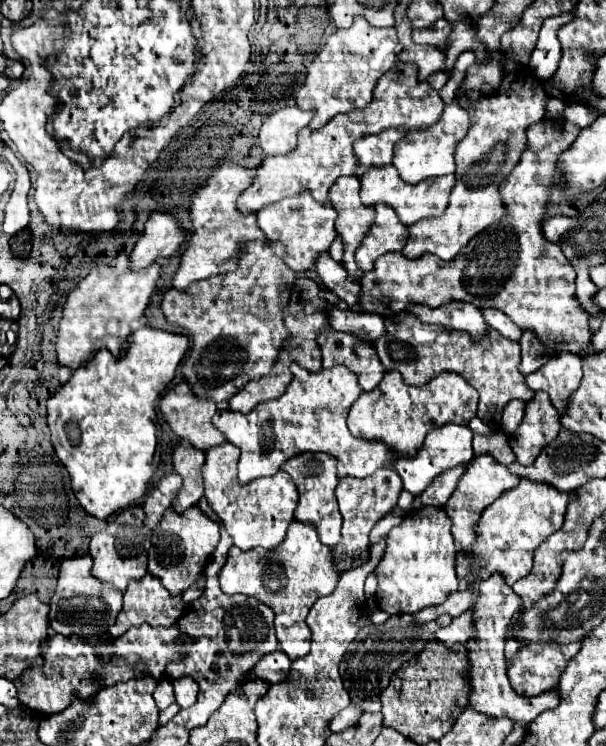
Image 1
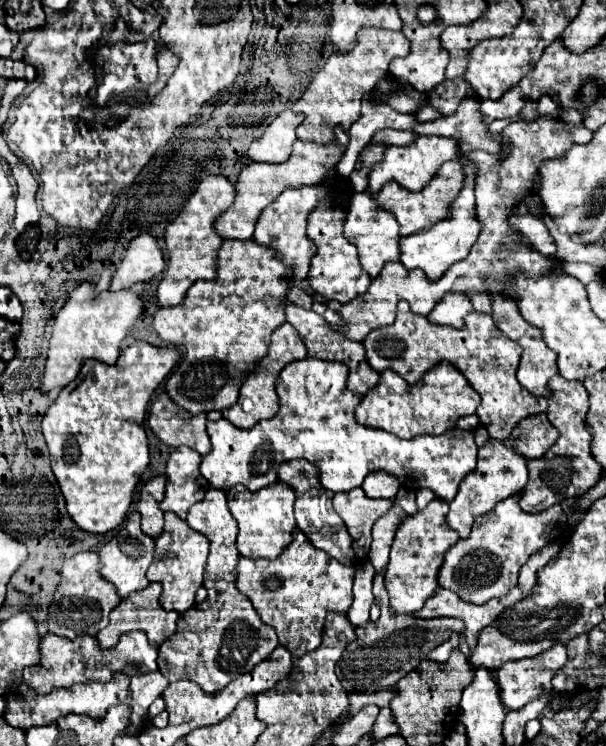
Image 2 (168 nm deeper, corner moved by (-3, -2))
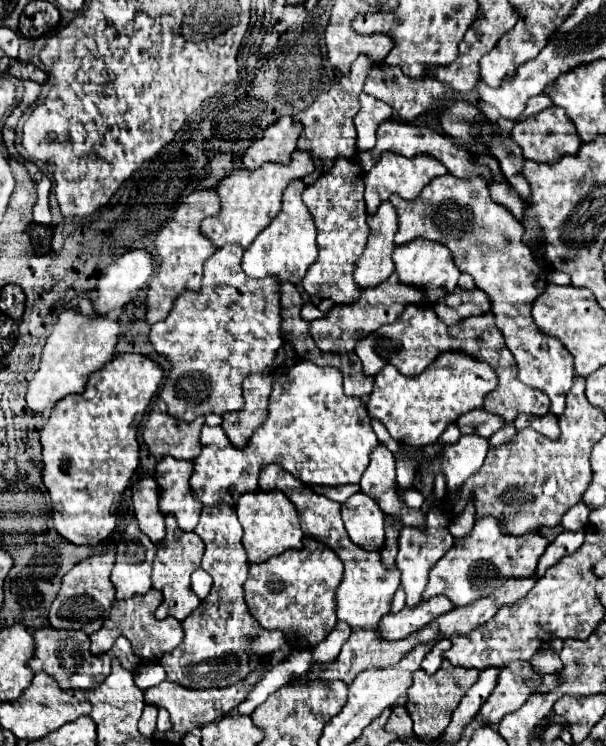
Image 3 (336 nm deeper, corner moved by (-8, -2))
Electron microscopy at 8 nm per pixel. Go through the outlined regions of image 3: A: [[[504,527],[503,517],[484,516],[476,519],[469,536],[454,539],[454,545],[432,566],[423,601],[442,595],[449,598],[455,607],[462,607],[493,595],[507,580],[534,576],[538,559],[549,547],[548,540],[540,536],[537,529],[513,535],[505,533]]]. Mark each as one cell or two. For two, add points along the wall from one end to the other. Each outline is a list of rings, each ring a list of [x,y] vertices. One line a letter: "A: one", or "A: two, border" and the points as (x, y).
A: one

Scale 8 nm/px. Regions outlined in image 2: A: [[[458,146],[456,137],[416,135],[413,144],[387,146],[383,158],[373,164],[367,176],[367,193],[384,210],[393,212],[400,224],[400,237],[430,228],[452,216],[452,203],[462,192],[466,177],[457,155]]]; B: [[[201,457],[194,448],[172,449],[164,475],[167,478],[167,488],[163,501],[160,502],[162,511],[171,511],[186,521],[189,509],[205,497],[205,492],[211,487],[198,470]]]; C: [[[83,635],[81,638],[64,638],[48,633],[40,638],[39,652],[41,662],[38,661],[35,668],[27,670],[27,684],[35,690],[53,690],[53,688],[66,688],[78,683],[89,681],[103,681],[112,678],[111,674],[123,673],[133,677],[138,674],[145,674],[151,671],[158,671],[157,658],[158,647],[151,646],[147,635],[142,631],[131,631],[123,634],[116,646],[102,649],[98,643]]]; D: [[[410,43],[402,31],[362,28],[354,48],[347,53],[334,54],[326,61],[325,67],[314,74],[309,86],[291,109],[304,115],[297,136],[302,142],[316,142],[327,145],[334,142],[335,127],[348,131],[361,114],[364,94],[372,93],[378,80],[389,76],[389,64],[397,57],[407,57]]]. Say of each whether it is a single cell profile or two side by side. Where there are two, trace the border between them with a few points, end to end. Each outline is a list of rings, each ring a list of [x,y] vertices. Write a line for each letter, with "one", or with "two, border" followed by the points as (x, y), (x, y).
A: two, border (458, 158), (447, 160), (418, 191), (410, 191), (396, 181), (388, 181), (374, 197)
B: one
C: one
D: one

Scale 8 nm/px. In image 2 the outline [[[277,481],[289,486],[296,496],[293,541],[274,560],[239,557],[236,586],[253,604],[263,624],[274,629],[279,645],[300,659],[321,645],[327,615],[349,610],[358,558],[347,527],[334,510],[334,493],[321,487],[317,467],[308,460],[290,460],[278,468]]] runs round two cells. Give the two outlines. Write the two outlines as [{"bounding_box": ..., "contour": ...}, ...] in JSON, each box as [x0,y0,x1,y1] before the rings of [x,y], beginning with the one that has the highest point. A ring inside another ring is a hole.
[{"bounding_box":[277,460,358,566],"contour":[[[290,460],[290,462],[281,464],[278,468],[277,481],[294,490],[296,496],[294,501],[296,529],[301,530],[318,550],[325,551],[326,555],[331,556],[343,565],[355,566],[358,558],[353,551],[351,536],[347,532],[345,523],[334,510],[332,503],[334,493],[321,487],[317,467],[310,464],[308,460]]]},{"bounding_box":[236,529,355,659],"contour":[[[295,529],[293,541],[276,559],[239,557],[236,586],[253,604],[263,624],[274,629],[279,645],[287,648],[294,659],[300,659],[321,645],[327,615],[349,610],[355,572],[355,566],[334,560],[315,548],[301,530]]]}]

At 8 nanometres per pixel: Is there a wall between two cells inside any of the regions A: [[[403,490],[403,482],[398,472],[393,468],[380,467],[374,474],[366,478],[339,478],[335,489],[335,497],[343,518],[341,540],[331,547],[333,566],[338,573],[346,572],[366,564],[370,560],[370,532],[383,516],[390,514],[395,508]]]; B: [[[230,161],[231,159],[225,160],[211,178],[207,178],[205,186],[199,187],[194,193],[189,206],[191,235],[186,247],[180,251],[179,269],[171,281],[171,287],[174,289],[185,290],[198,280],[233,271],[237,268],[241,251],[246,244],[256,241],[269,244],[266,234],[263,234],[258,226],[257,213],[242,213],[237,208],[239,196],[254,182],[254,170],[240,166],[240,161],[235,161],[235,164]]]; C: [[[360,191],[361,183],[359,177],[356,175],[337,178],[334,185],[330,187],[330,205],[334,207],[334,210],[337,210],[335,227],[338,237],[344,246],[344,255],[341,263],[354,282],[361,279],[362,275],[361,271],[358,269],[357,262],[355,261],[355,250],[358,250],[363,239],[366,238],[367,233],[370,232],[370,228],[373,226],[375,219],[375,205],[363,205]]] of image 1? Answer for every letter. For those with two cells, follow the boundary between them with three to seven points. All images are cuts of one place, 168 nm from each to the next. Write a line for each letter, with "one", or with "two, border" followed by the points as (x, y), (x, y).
A: one
B: one
C: one

